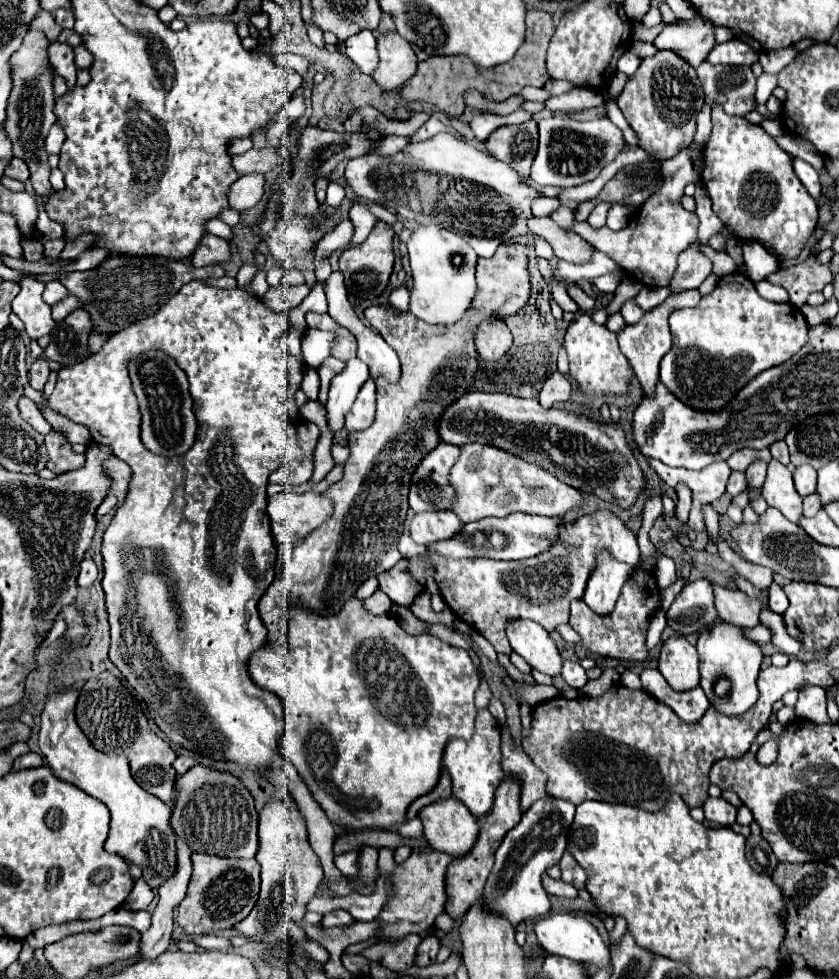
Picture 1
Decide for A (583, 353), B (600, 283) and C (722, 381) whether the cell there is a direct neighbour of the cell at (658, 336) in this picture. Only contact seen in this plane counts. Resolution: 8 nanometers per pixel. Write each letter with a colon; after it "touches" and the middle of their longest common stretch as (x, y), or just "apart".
A: touches (623, 353)
B: apart
C: touches (671, 334)

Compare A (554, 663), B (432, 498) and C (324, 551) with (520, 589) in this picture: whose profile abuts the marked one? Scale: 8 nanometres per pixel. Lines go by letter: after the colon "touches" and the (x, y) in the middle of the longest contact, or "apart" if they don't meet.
A: touches (523, 619)
B: apart
C: touches (388, 569)

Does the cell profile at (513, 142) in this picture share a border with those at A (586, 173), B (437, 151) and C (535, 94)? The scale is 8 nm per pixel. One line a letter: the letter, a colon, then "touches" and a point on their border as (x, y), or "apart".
A: touches (536, 149)
B: touches (507, 165)
C: apart

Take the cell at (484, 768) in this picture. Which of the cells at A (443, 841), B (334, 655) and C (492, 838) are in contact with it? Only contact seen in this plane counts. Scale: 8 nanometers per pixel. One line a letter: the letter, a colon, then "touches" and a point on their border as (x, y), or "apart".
A: touches (465, 806)
B: touches (459, 738)
C: touches (494, 798)

